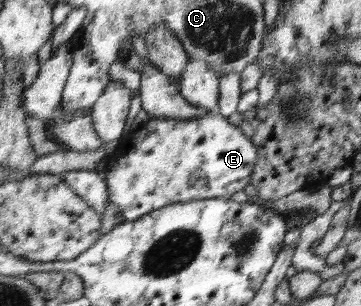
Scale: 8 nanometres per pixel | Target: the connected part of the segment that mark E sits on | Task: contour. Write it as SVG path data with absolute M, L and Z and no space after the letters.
M217 110L207 113L202 119L150 117L148 122L137 130L137 139L131 142L126 152L111 155L103 172L107 181L109 201L122 210L124 222L142 218L151 211L174 203L186 203L196 199L229 199L249 184L258 161L258 148L253 140Z

